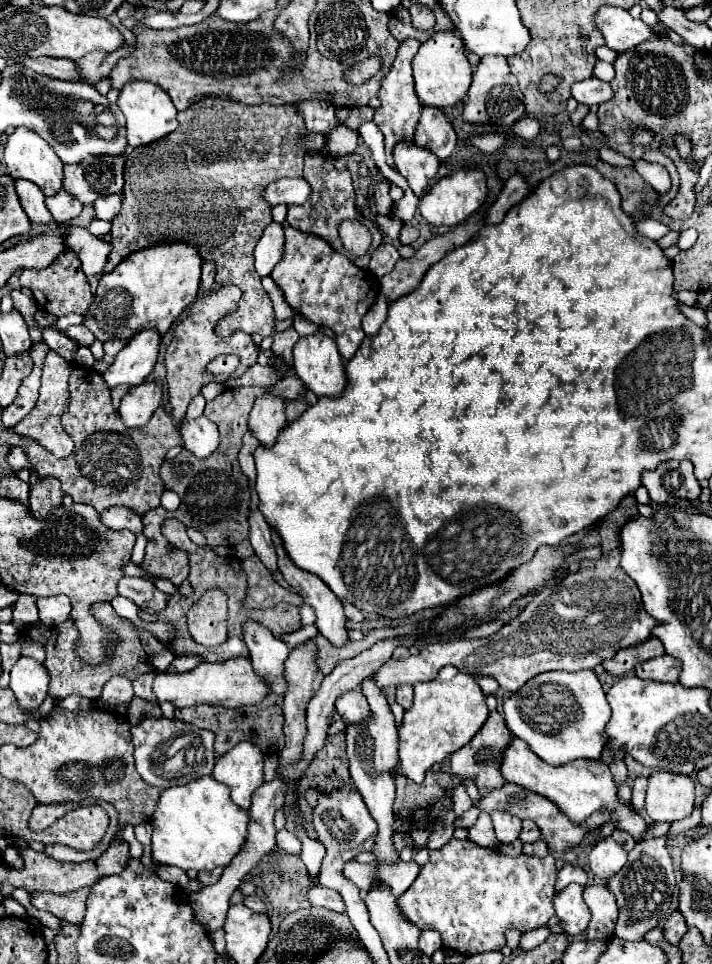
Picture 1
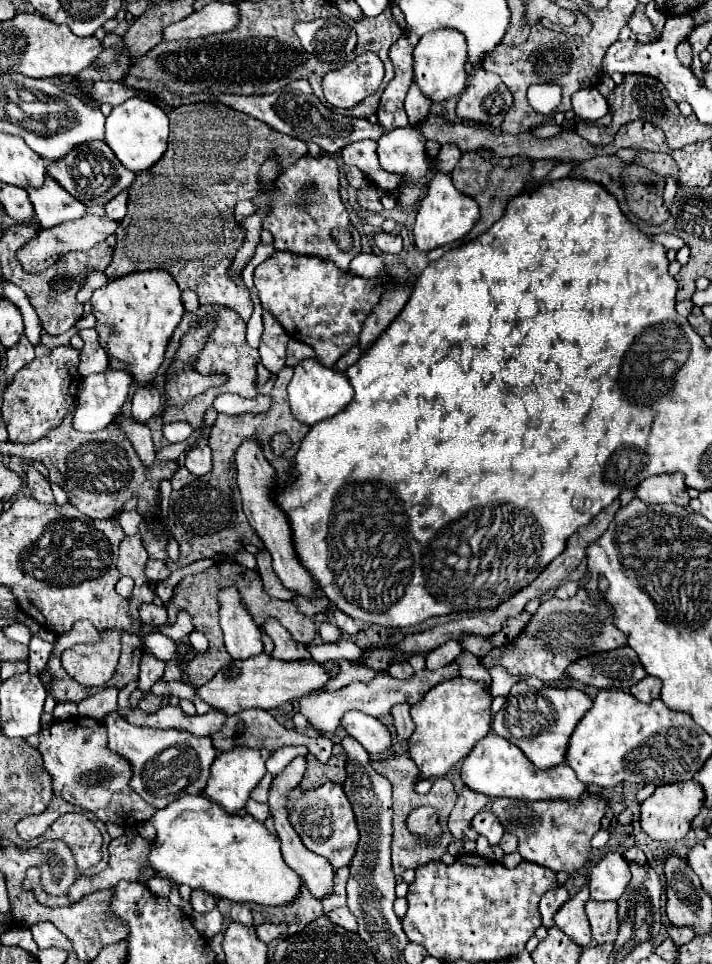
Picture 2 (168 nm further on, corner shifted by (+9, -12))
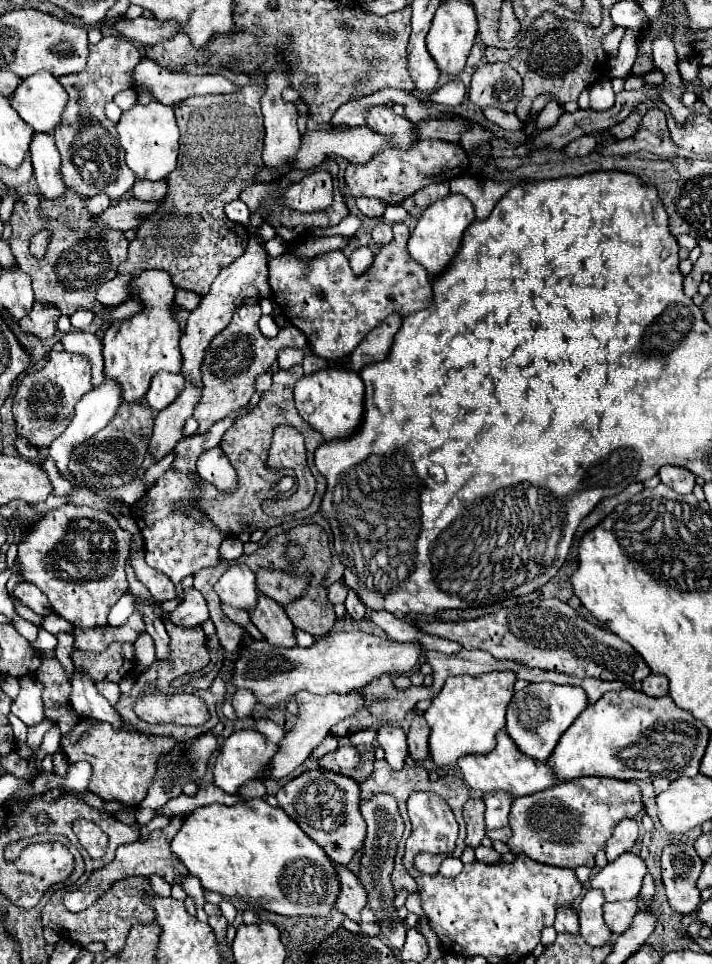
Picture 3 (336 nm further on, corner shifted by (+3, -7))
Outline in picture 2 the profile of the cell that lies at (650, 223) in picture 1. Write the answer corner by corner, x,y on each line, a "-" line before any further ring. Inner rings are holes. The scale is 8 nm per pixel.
657,234
657,236
653,236
653,240
663,244
667,250
681,250
685,246
685,242
673,234

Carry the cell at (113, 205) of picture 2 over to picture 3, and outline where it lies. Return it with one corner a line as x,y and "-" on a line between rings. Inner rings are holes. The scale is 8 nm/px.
143,181
135,183
131,189
131,197
141,199
141,201
157,201
165,195
167,183
165,181

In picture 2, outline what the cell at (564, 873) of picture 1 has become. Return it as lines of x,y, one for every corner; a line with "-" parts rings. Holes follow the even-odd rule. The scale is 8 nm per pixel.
565,886
561,888
555,888
551,892
547,892
543,898
541,898
541,904
539,904
539,912
543,916
543,926
545,928
553,928
555,926
555,912
569,900
569,892

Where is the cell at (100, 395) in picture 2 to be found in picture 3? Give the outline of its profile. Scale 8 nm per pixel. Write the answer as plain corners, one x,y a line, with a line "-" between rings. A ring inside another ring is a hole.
105,379
101,385
93,387
89,393
85,393
79,403
75,405
75,415
69,423
69,427
65,429
65,433
61,437
57,437
51,445
49,445
49,455
55,459
57,463
57,469
61,473
65,474
67,469
67,463
69,463
69,457
71,457
71,451
73,451
73,445
79,445
81,441
93,437
93,433
101,431
109,419
113,419
113,415
117,413
117,407
121,405
121,385
117,381
111,381
111,379

